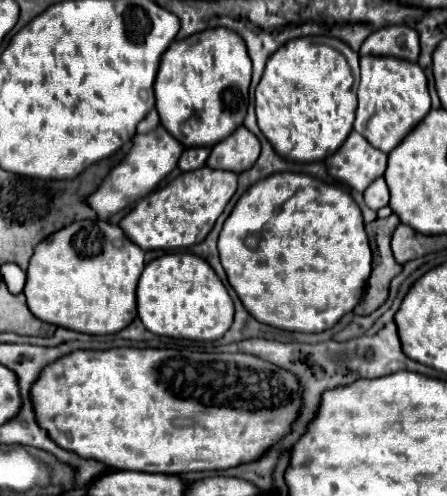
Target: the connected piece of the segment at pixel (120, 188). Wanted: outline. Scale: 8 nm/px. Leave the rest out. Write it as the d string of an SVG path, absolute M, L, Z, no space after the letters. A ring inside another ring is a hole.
M158 125L150 133L134 135L130 153L124 157L124 161L120 165L116 165L106 175L106 179L102 181L102 185L98 187L98 191L94 195L90 195L90 199L88 199L90 207L98 213L100 219L106 221L114 213L118 213L118 211L134 205L136 199L152 193L158 187L158 183L176 167L182 151L184 151L184 147L168 131L164 131L162 125Z

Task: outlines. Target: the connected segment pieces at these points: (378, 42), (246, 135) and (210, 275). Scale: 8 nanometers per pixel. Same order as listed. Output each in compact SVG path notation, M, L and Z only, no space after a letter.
M388 25L374 31L360 47L360 55L388 55L416 61L420 55L418 35L406 25Z
M244 125L238 127L228 139L216 143L206 161L212 169L226 169L242 173L250 169L260 155L260 141Z
M170 253L146 265L138 281L138 317L154 335L174 339L214 341L232 325L234 303L214 273L214 269L198 255Z

